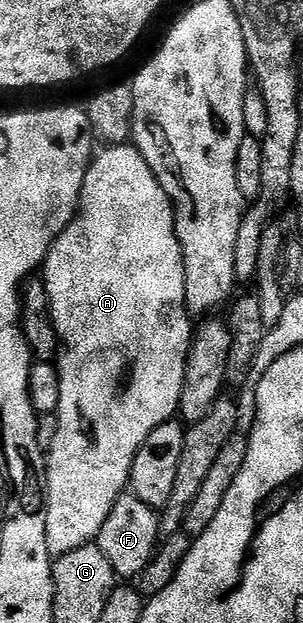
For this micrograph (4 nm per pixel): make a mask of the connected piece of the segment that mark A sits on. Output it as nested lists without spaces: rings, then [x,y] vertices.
[[[117,144],[115,146],[108,146],[103,149],[104,153],[97,155],[95,159],[88,165],[88,173],[84,179],[84,188],[80,191],[80,203],[76,209],[76,215],[73,216],[72,221],[64,227],[64,232],[61,236],[57,236],[52,242],[52,248],[48,251],[48,256],[42,265],[42,273],[44,272],[44,292],[48,295],[46,299],[47,315],[52,317],[52,325],[56,327],[56,339],[59,344],[58,355],[54,360],[54,367],[56,369],[56,376],[60,380],[60,397],[58,398],[58,406],[55,410],[56,429],[54,430],[54,440],[49,448],[46,450],[48,456],[48,473],[43,473],[42,488],[46,493],[44,498],[44,521],[46,522],[46,546],[48,552],[55,558],[62,554],[70,554],[70,550],[78,550],[83,544],[91,544],[95,541],[96,536],[102,530],[102,522],[106,522],[106,518],[110,514],[110,510],[114,506],[114,502],[122,495],[125,495],[126,489],[129,487],[128,476],[132,473],[134,466],[134,458],[138,454],[138,450],[142,446],[142,442],[146,442],[146,438],[150,438],[150,434],[158,426],[169,423],[180,411],[180,399],[182,398],[182,382],[186,374],[186,358],[188,357],[188,347],[192,345],[192,333],[194,331],[194,320],[188,311],[188,306],[184,302],[184,255],[180,249],[180,243],[176,237],[176,221],[174,219],[174,209],[164,194],[160,183],[156,181],[156,176],[150,170],[148,163],[144,161],[144,155],[134,147],[128,144]]]

